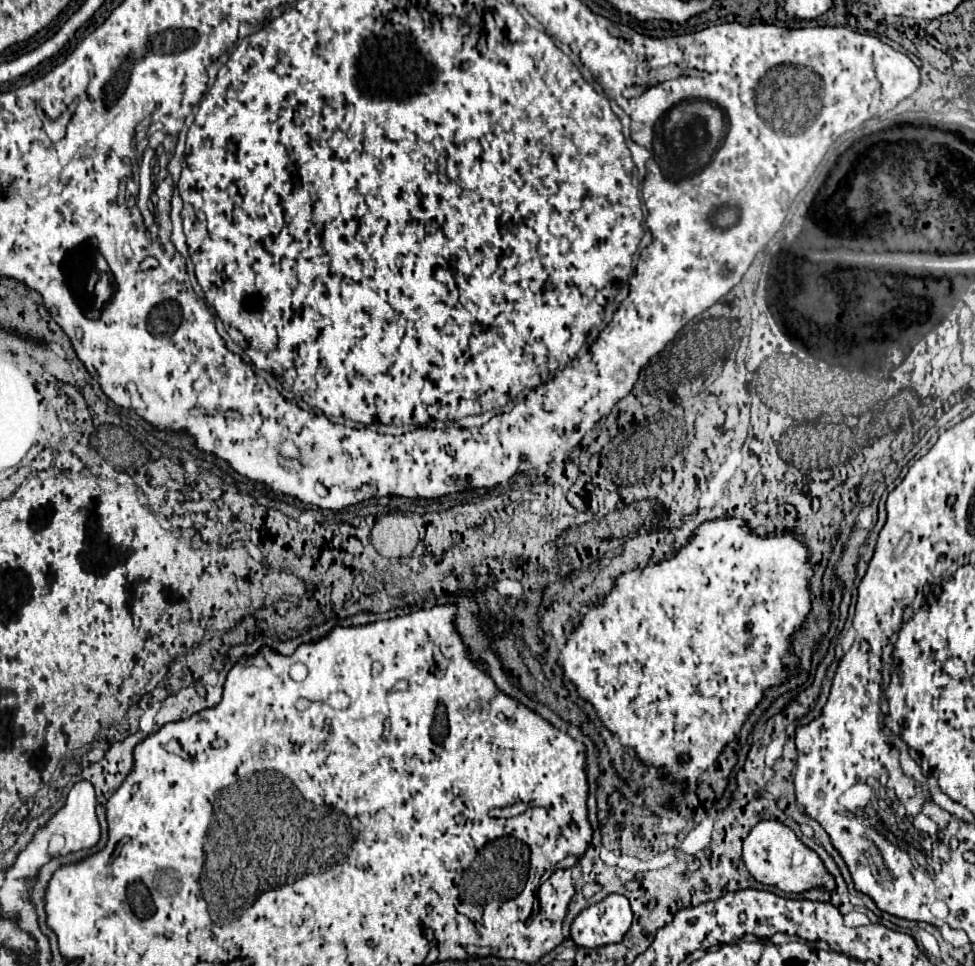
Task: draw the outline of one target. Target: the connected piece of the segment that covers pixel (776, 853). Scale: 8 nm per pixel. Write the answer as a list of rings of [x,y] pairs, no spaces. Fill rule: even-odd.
[[[762,820],[758,822],[748,838],[744,840],[744,864],[748,868],[748,872],[766,886],[776,886],[784,892],[804,892],[816,886],[822,886],[826,890],[834,890],[834,878],[826,872],[824,862],[818,858],[818,854],[814,850],[810,850],[808,846],[804,846],[796,834],[780,824],[780,822],[772,822],[772,820]]]

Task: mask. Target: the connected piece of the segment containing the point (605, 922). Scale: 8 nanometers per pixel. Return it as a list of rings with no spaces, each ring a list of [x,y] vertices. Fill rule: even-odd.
[[[610,894],[602,902],[584,908],[572,922],[572,940],[582,948],[598,948],[622,942],[634,920],[630,900]]]

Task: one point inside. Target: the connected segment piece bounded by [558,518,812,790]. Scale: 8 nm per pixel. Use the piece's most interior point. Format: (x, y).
(675, 658)

